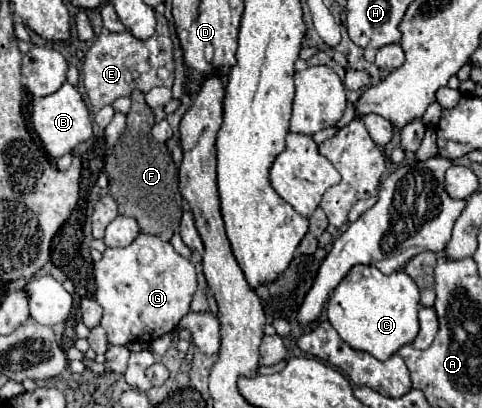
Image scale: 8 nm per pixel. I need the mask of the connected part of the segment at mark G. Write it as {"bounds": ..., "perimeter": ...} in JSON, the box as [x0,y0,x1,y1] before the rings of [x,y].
{"bounds":[94,233,196,345],"perimeter":[[[140,233],[128,247],[120,249],[106,249],[102,253],[102,261],[94,265],[94,281],[96,281],[96,301],[102,305],[104,315],[100,325],[108,333],[108,343],[112,345],[126,345],[134,341],[154,341],[164,333],[170,333],[182,315],[190,311],[192,295],[196,293],[196,269],[190,259],[182,257],[174,251],[168,241],[162,241],[156,235]]]}

